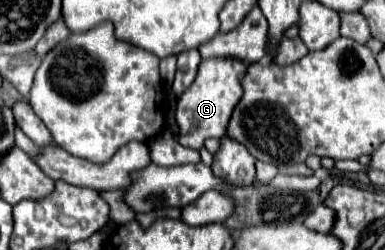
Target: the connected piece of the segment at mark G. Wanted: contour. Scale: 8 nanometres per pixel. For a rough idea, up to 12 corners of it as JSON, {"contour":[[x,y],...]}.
{"contour":[[201,61],[177,99],[177,141],[221,139],[247,65]]}

